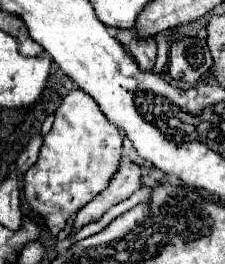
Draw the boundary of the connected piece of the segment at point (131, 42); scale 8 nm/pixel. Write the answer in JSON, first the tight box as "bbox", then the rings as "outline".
{"bbox":[116,29,156,69],"outline":[[[132,29],[130,31],[116,31],[116,33],[118,33],[118,41],[126,45],[126,49],[136,59],[136,65],[140,65],[140,69],[152,69],[154,67],[154,63],[156,63],[154,39],[138,39]]]}

